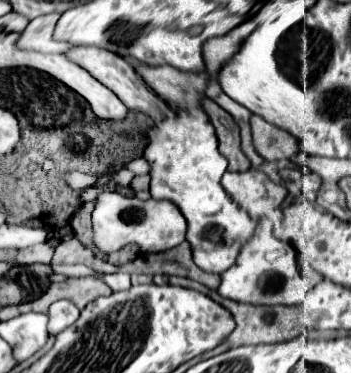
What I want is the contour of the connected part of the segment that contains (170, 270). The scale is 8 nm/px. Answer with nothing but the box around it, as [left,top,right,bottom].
[124,241,220,289]

